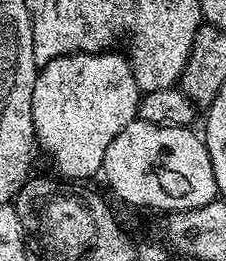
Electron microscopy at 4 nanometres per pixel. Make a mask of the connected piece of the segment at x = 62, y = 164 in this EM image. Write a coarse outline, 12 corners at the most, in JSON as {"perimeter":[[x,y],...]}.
{"perimeter":[[122,53],[36,73],[35,140],[64,179],[91,178],[136,121]]}

